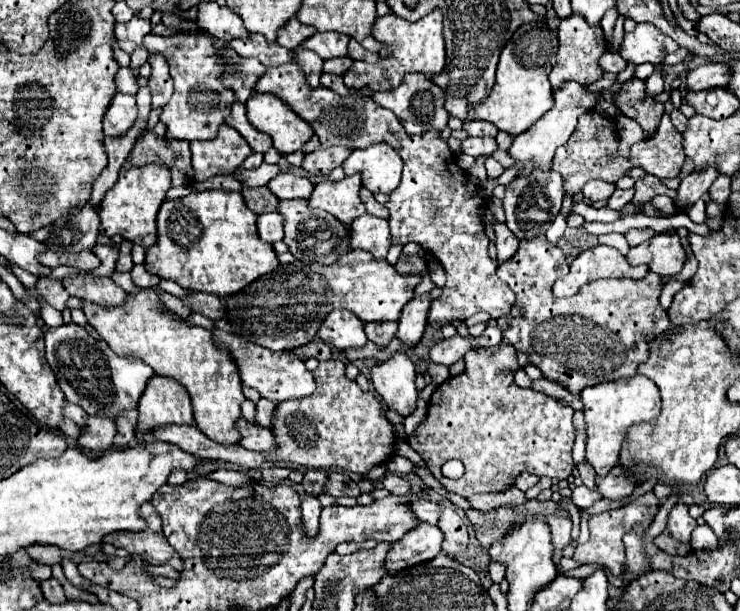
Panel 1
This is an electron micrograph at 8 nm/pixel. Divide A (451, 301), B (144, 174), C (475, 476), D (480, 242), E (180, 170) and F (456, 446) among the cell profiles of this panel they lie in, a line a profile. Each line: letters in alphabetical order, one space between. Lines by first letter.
A D
B
C F
E

